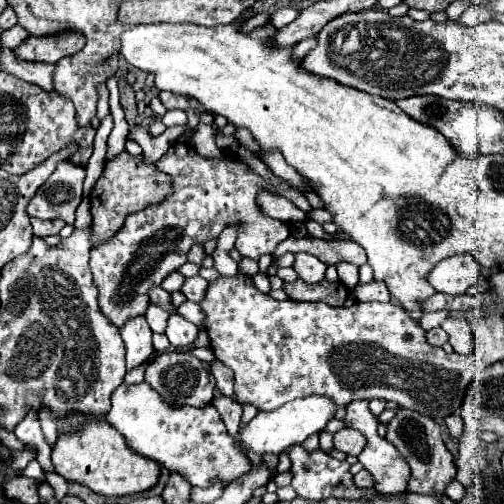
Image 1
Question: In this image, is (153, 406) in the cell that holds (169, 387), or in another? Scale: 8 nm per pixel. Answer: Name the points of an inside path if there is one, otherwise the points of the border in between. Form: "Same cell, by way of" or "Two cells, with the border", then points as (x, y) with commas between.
Two cells, with the border (144, 381), (162, 397), (164, 402), (170, 403), (175, 407), (188, 405), (194, 408), (205, 408), (212, 403)

